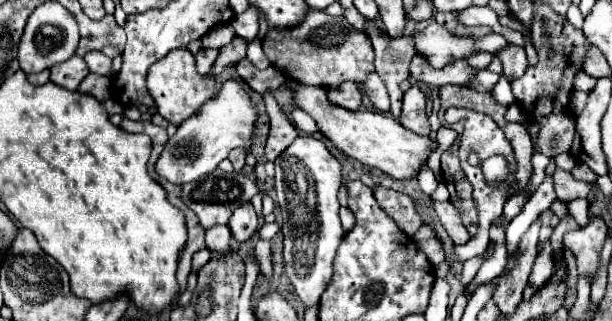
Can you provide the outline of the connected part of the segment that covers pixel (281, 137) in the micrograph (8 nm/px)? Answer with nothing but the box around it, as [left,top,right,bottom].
[263,91,299,161]

